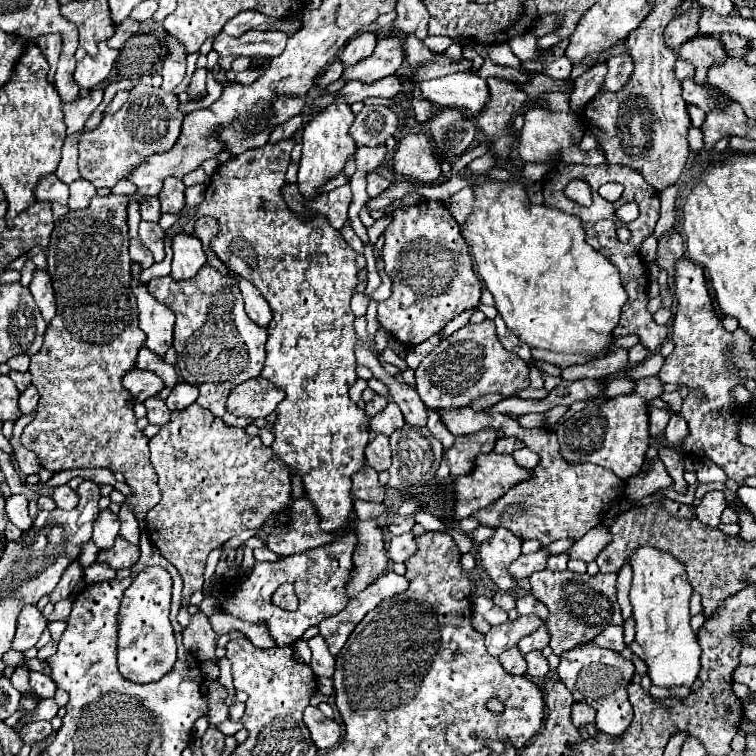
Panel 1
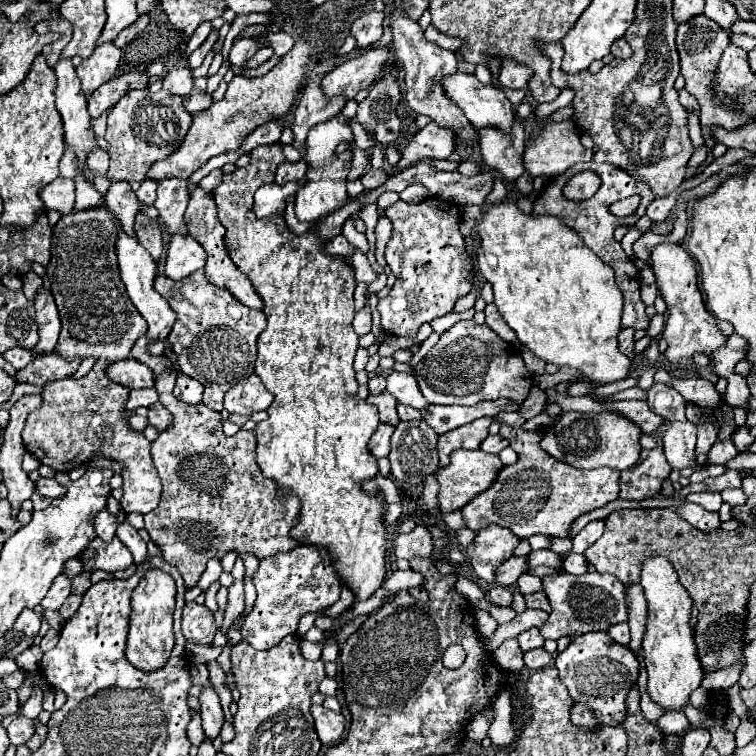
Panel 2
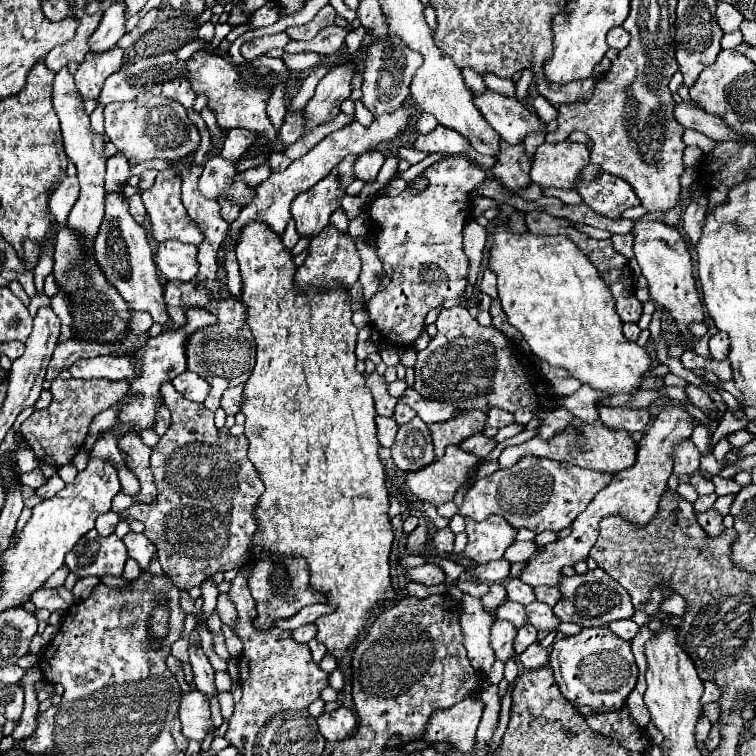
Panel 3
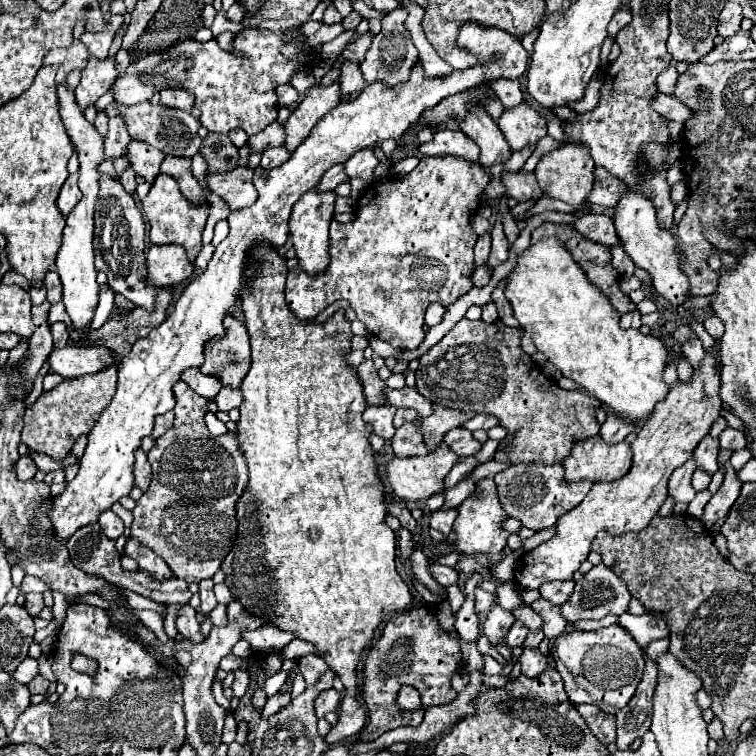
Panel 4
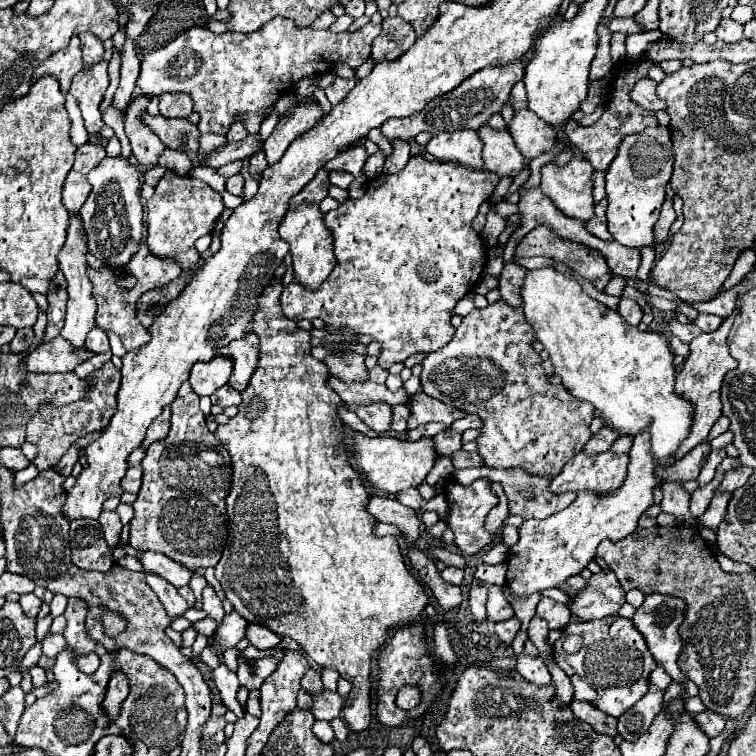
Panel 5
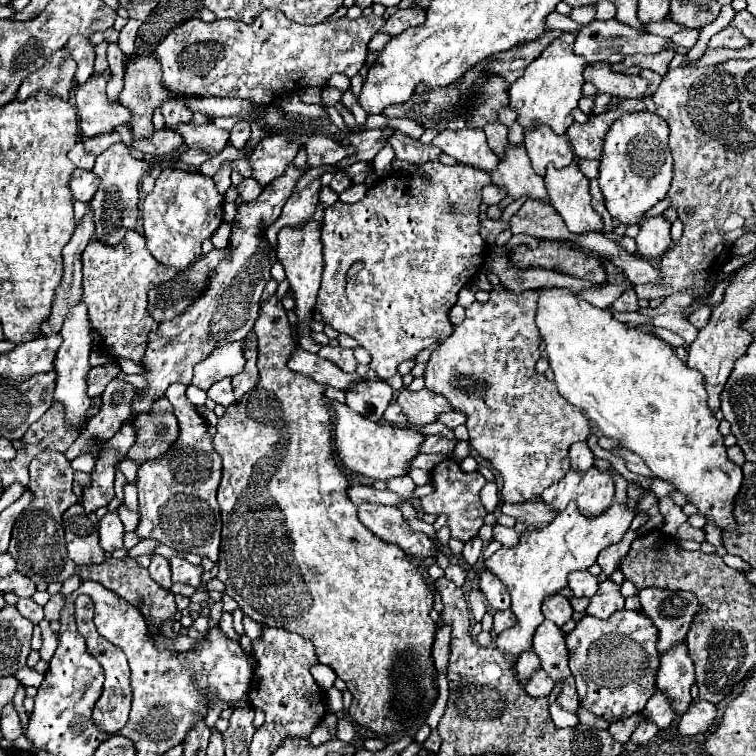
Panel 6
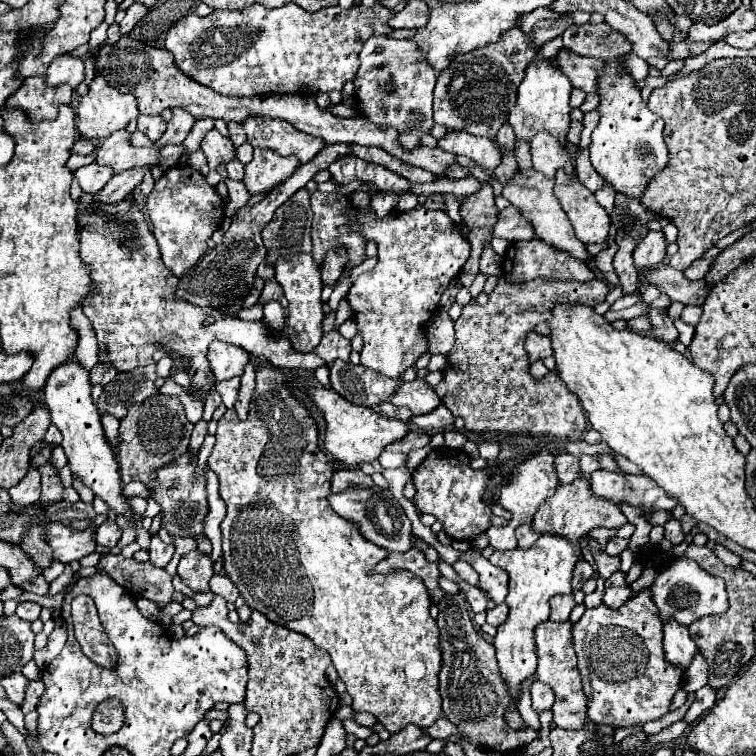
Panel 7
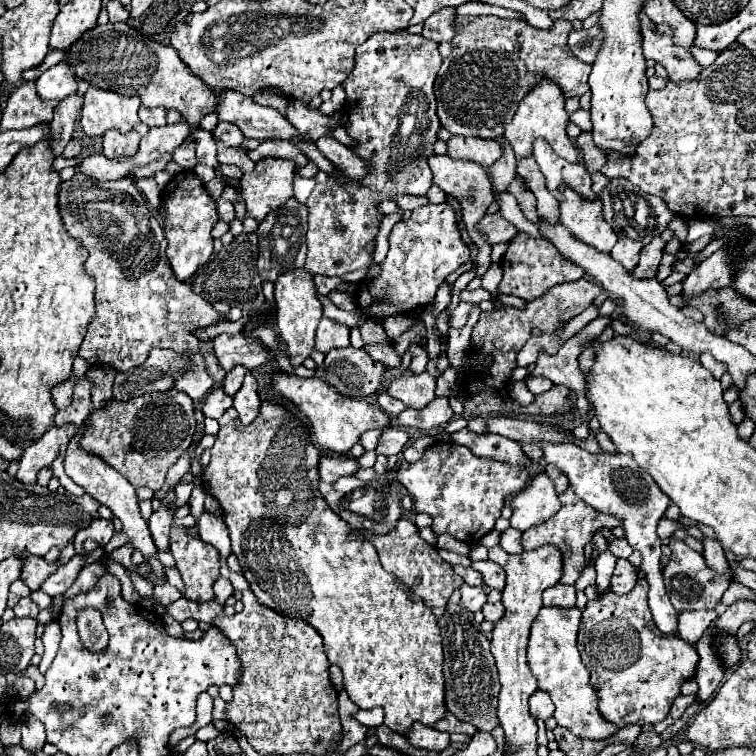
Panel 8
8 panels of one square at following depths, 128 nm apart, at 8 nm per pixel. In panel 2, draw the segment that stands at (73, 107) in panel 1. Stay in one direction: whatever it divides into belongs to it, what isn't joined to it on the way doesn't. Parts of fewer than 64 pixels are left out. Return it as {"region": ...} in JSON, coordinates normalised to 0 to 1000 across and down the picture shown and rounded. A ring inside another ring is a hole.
{"region":[[[188,93],[161,98],[156,103],[143,106],[135,111],[119,130],[116,130],[116,151],[122,156],[130,156],[135,148],[140,148],[148,138],[153,138],[161,127],[167,127],[177,116],[193,116],[196,101]]]}

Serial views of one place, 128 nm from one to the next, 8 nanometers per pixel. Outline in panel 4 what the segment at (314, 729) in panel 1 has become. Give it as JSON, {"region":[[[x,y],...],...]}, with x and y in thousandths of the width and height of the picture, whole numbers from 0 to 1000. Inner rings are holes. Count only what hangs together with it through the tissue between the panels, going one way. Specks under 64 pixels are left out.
{"region":[[[344,320],[341,325],[333,325],[331,331],[331,344],[325,347],[325,384],[320,384],[320,413],[323,413],[323,431],[331,442],[331,455],[333,455],[333,487],[325,495],[317,516],[320,516],[320,534],[317,534],[317,556],[315,556],[315,585],[317,585],[317,595],[325,603],[328,611],[328,622],[331,622],[331,638],[320,653],[320,659],[315,661],[312,669],[312,683],[315,683],[315,712],[310,725],[304,728],[304,733],[299,735],[299,741],[294,743],[294,754],[299,759],[299,775],[304,778],[307,786],[315,786],[320,802],[347,817],[352,815],[360,825],[365,825],[373,833],[381,833],[386,839],[392,839],[399,847],[407,847],[413,852],[418,852],[423,868],[431,873],[431,878],[450,894],[452,905],[458,907],[458,923],[450,931],[450,942],[447,942],[447,955],[444,960],[437,963],[437,968],[431,971],[431,981],[434,984],[447,984],[460,974],[474,971],[481,963],[484,955],[484,944],[479,931],[474,929],[471,915],[471,878],[474,870],[479,865],[479,860],[484,857],[484,852],[492,847],[495,833],[500,831],[500,825],[524,810],[540,807],[545,802],[545,786],[537,775],[537,770],[526,762],[524,757],[524,706],[508,693],[508,683],[511,683],[511,667],[508,667],[508,640],[503,638],[503,627],[500,627],[500,616],[495,608],[495,595],[489,590],[489,577],[492,577],[492,563],[487,558],[479,556],[479,548],[487,537],[484,524],[479,521],[479,505],[474,500],[474,492],[468,484],[460,481],[458,471],[463,468],[466,458],[466,434],[463,426],[458,423],[455,410],[444,410],[431,426],[418,429],[415,423],[397,423],[392,421],[376,394],[376,376],[378,376],[378,362],[381,362],[381,352],[378,344],[352,320]]]}

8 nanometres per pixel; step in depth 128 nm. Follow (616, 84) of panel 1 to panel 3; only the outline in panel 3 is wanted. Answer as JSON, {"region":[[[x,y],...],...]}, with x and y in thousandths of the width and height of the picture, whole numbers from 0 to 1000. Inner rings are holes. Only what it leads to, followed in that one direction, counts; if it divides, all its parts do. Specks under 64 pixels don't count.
{"region":[[[815,37],[815,40],[804,42],[804,58],[807,58],[807,63],[825,66],[831,61],[831,56],[833,56],[833,45],[825,37]]]}

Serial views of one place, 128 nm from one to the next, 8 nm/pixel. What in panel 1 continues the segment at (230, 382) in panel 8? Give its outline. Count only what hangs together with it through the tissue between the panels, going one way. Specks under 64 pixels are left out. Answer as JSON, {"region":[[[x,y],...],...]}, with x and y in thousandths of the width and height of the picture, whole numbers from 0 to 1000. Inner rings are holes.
{"region":[[[341,497],[312,511],[302,526],[302,545],[312,550],[352,553],[365,542],[378,521],[352,500]]]}

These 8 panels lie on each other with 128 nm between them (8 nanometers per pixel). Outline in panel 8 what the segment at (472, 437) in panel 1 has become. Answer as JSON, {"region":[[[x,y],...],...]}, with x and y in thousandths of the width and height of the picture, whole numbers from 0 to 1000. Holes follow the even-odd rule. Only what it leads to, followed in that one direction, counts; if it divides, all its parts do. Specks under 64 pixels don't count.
{"region":[[[540,492],[513,511],[513,521],[519,526],[532,529],[540,540],[556,542],[569,529],[574,529],[574,513],[577,513],[577,500],[571,495],[561,492],[550,497]]]}

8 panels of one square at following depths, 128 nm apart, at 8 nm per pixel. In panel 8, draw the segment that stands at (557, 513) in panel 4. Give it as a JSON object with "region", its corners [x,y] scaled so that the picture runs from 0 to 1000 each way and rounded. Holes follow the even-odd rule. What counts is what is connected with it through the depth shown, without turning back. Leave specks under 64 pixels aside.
{"region":[[[672,698],[672,701],[664,706],[661,722],[664,722],[669,730],[675,730],[675,733],[690,733],[690,730],[693,730],[690,704],[688,704],[688,701],[680,701],[680,698]]]}

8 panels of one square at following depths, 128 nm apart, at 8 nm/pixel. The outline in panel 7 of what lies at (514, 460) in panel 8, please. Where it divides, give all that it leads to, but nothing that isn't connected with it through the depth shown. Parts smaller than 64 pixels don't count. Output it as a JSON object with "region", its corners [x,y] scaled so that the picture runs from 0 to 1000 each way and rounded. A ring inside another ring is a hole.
{"region":[[[590,566],[587,569],[587,587],[593,593],[611,593],[616,585],[619,585],[619,579],[611,571],[606,571],[601,566]]]}

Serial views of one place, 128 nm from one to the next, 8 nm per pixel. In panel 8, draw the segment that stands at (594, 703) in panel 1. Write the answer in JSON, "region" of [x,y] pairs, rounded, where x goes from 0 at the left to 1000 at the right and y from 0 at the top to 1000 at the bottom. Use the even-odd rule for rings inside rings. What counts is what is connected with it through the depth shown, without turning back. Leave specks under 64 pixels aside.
{"region":[[[844,767],[839,780],[825,788],[799,783],[775,799],[767,820],[765,860],[770,865],[772,881],[780,886],[780,905],[791,918],[791,942],[804,955],[815,960],[823,958],[823,963],[831,958],[852,960],[876,955],[884,947],[892,923],[899,918],[899,907],[921,892],[923,878],[923,862],[913,852],[897,841],[881,841],[865,828],[860,804],[854,799],[854,778],[857,770]]]}

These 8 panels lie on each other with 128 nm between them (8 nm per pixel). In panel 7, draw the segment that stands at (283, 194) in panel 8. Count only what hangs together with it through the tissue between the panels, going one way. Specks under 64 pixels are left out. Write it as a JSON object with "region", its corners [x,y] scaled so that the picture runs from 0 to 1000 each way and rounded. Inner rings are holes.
{"region":[[[336,198],[336,209],[325,217],[323,243],[328,246],[331,257],[357,254],[362,246],[384,235],[394,220],[394,209],[389,206],[370,206],[362,198]]]}

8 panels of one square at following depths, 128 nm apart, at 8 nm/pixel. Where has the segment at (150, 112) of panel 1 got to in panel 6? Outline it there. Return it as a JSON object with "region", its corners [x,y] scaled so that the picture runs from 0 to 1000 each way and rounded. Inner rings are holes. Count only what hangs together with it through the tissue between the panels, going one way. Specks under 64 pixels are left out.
{"region":[[[254,161],[251,164],[241,164],[241,167],[233,167],[230,175],[235,175],[243,183],[243,190],[249,196],[267,196],[267,198],[286,201],[286,204],[302,188],[302,175],[286,169],[280,161],[267,164],[267,167],[259,167]]]}

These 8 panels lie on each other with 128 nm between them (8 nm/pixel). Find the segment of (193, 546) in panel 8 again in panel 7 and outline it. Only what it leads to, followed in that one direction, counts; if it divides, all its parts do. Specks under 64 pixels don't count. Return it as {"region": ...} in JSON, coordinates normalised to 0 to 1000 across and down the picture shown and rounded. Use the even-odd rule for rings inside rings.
{"region":[[[262,728],[241,735],[235,746],[235,762],[238,767],[251,775],[257,783],[275,783],[275,767],[280,765],[283,751],[278,735],[265,733]]]}

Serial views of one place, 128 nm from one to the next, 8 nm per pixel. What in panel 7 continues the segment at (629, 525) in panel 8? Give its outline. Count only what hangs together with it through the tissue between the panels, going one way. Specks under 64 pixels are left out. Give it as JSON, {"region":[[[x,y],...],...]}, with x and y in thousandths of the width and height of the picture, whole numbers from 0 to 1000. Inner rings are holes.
{"region":[[[791,622],[786,627],[767,627],[767,632],[778,632],[783,638],[786,653],[812,667],[831,664],[833,669],[849,672],[849,677],[862,672],[892,672],[897,667],[894,659],[878,653],[878,648],[870,640],[865,640],[857,630],[812,627]],[[897,823],[878,825],[878,865],[881,876],[886,876],[889,881],[899,881],[902,886],[910,886],[918,868],[923,865],[923,857],[913,844],[907,828],[899,828]]]}

